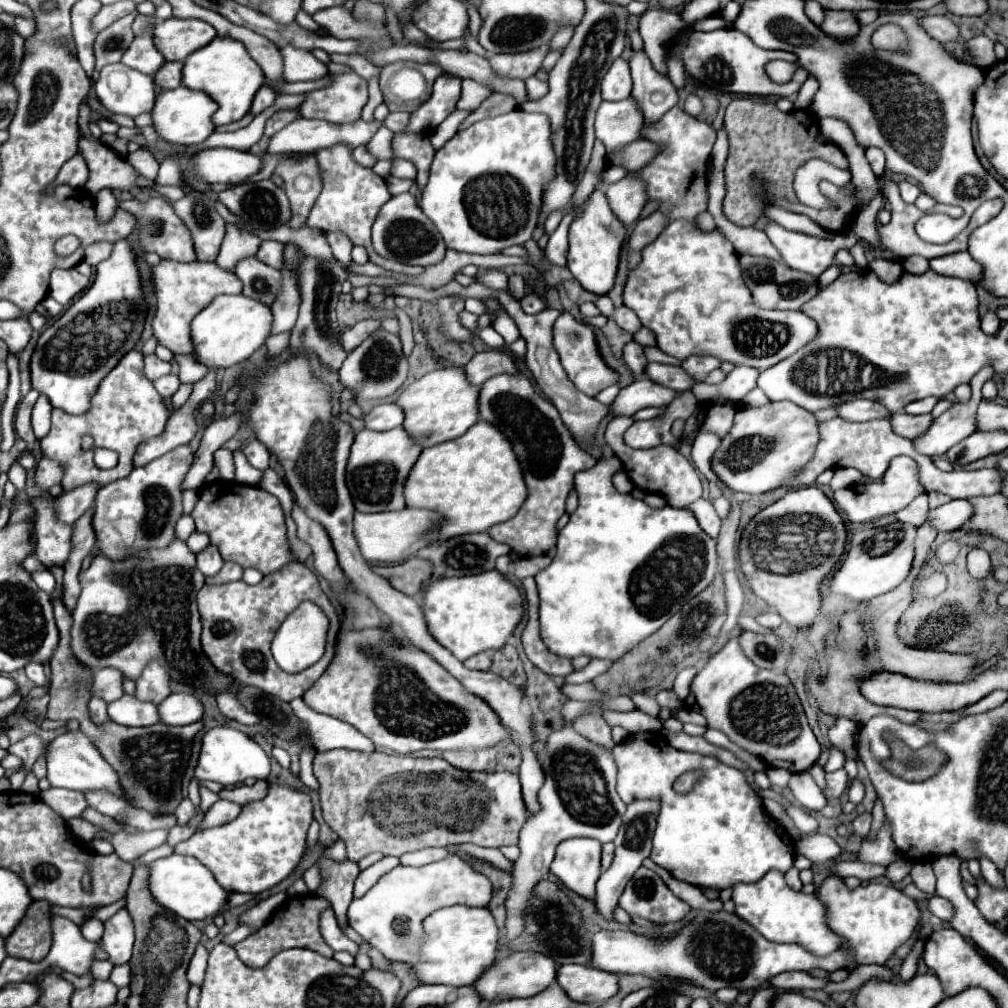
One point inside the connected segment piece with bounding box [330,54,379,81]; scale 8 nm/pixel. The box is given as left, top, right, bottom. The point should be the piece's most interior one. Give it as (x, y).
(365, 69)

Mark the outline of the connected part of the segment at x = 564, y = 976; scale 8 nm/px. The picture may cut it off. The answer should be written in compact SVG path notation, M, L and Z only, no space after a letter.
M560 966L558 980L564 992L582 1004L604 1002L618 992L618 978L590 966Z

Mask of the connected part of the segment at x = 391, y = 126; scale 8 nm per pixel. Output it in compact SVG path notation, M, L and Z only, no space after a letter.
M390 112L382 124L392 132L400 132L408 124L408 118L410 118L408 112Z

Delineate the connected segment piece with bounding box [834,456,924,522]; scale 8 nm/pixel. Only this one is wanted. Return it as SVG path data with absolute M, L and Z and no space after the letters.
M898 456L898 458L892 458L890 468L886 470L882 482L868 482L868 484L858 484L844 490L836 490L834 504L848 522L870 522L886 514L894 514L896 510L902 510L922 492L924 488L916 478L916 462L912 458Z

